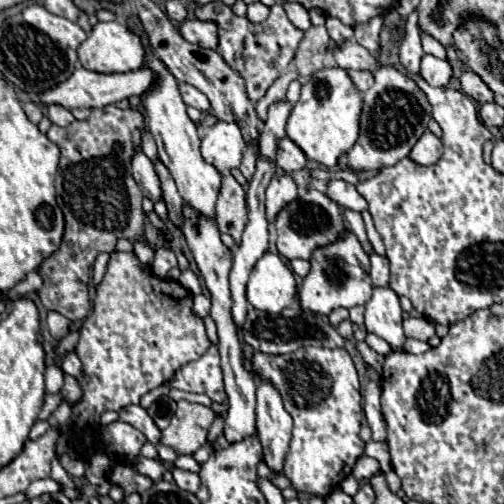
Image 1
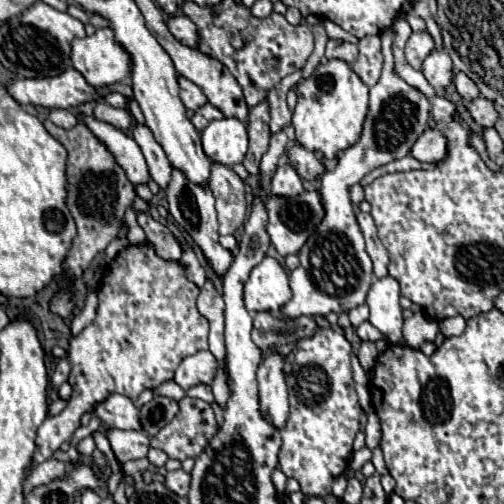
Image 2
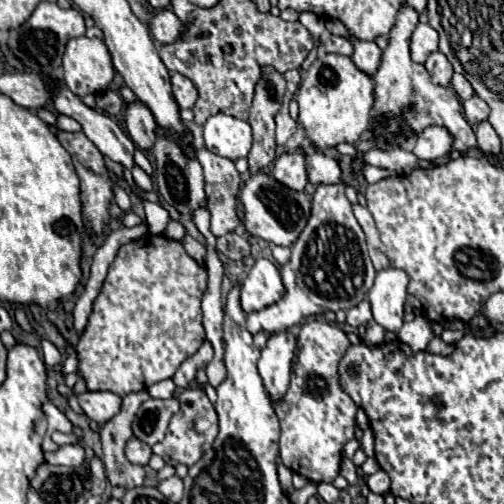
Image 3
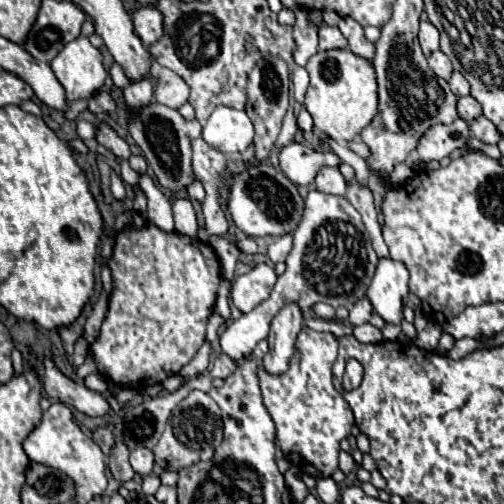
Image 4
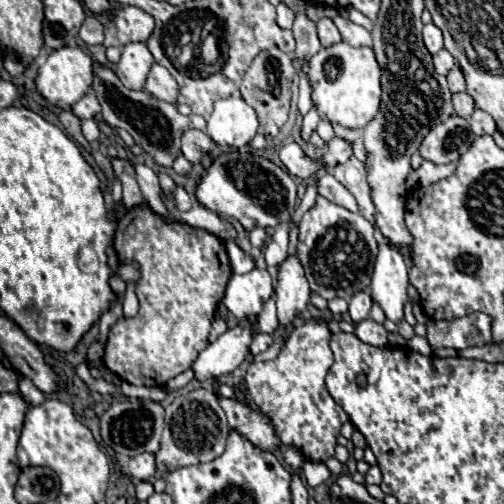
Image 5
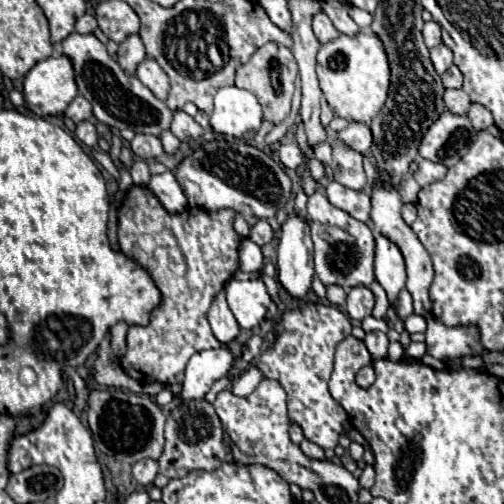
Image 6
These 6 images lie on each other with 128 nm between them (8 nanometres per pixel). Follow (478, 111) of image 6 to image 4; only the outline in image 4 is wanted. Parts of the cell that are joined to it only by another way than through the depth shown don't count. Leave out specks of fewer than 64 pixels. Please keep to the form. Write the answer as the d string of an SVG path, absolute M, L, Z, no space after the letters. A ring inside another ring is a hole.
M486 116L474 118L470 122L470 130L472 130L472 136L482 140L484 144L498 144L498 140L500 140L500 132L496 130L496 126Z

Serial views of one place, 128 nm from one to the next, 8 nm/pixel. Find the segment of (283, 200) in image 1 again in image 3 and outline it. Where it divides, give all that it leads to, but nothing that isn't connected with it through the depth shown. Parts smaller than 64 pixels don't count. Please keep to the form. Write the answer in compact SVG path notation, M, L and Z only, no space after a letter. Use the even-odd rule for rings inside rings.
M284 152L274 164L274 178L292 190L304 190L308 184L308 172L304 164L304 154Z

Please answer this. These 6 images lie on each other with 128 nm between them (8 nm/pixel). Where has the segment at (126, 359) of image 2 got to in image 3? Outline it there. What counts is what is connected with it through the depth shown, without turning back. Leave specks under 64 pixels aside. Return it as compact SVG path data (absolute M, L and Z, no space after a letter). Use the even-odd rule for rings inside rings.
M144 236L140 240L120 246L114 262L108 268L104 286L94 302L94 312L82 332L78 352L78 372L86 380L88 390L108 390L118 396L140 392L148 386L172 378L178 366L194 356L204 342L202 326L202 296L208 288L208 270L186 254L182 242L166 236Z

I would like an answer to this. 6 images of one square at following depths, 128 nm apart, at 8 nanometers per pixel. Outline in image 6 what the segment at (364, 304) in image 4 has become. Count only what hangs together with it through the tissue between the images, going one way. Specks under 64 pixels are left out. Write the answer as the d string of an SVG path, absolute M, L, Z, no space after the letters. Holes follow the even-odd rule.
M366 286L352 288L348 292L348 298L346 298L346 310L348 310L350 318L362 320L362 318L372 314L374 302L376 302L376 298L374 298L374 294Z

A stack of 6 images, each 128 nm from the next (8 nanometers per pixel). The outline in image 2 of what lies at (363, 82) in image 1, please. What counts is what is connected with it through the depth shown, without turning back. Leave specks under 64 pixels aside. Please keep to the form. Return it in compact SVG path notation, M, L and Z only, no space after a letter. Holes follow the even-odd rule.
M324 20L324 28L326 28L326 32L328 32L328 36L330 38L340 38L340 40L344 40L344 42L358 42L358 38L356 36L352 36L350 32L346 32L346 30L342 30L338 24L334 24L332 20ZM380 36L362 38L358 48L360 48L360 54L358 54L356 62L352 64L352 70L362 78L362 82L366 86L374 86L376 80L380 80L380 72L382 72Z

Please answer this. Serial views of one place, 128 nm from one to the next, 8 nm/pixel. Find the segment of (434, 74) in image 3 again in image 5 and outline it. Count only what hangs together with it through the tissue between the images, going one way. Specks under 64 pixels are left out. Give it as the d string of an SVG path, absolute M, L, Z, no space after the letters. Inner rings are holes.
M440 50L436 56L434 56L434 66L436 66L436 72L438 74L448 74L448 70L454 68L454 58L448 50Z

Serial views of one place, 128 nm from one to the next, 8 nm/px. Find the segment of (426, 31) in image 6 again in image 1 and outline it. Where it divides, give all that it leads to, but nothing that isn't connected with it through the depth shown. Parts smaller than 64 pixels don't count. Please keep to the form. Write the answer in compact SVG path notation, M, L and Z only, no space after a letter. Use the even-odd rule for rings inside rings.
M412 12L406 18L404 26L404 40L400 46L400 62L406 68L408 76L416 76L420 70L420 60L422 60L422 44L420 44L420 34L418 34L418 14Z

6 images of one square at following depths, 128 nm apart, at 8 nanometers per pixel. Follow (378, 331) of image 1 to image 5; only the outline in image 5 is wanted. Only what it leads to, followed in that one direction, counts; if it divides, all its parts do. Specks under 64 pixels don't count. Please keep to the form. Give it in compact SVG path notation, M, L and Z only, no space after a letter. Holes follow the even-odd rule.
M376 232L376 240L378 256L372 274L372 298L382 306L388 320L400 322L404 318L404 304L408 302L408 266L382 234Z

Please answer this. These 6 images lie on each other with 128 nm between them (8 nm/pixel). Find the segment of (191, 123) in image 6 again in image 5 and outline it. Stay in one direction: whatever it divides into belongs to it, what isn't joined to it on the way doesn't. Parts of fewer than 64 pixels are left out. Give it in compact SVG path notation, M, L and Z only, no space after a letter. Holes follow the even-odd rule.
M188 130L182 136L182 154L194 164L200 162L204 154L208 154L212 148L212 140L202 130Z

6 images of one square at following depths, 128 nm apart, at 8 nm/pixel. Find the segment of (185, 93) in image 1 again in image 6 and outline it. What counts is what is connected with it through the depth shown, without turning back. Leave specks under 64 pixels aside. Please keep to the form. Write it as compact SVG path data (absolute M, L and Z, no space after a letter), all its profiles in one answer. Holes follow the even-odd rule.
M146 58L144 62L140 62L140 68L136 68L136 76L138 80L152 90L152 94L160 100L164 100L168 96L170 84L168 84L168 76L166 72L156 64L156 60Z

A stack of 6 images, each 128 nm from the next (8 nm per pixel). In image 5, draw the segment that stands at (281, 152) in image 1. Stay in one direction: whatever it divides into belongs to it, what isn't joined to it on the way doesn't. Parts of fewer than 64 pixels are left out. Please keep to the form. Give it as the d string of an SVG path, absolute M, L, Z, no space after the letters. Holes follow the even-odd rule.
M326 174L326 176L322 176L322 178L318 180L318 192L320 192L324 198L332 200L334 204L340 204L340 206L348 208L350 212L358 212L358 208L356 208L356 198L354 198L332 174Z

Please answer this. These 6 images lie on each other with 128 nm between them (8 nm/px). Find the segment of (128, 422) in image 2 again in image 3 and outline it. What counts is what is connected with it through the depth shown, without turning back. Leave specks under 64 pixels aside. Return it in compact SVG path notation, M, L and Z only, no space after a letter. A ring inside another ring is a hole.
M82 392L78 394L78 404L82 408L82 412L94 420L94 422L108 422L112 416L116 416L120 412L120 406L122 406L122 400L120 396L112 394L112 392Z

